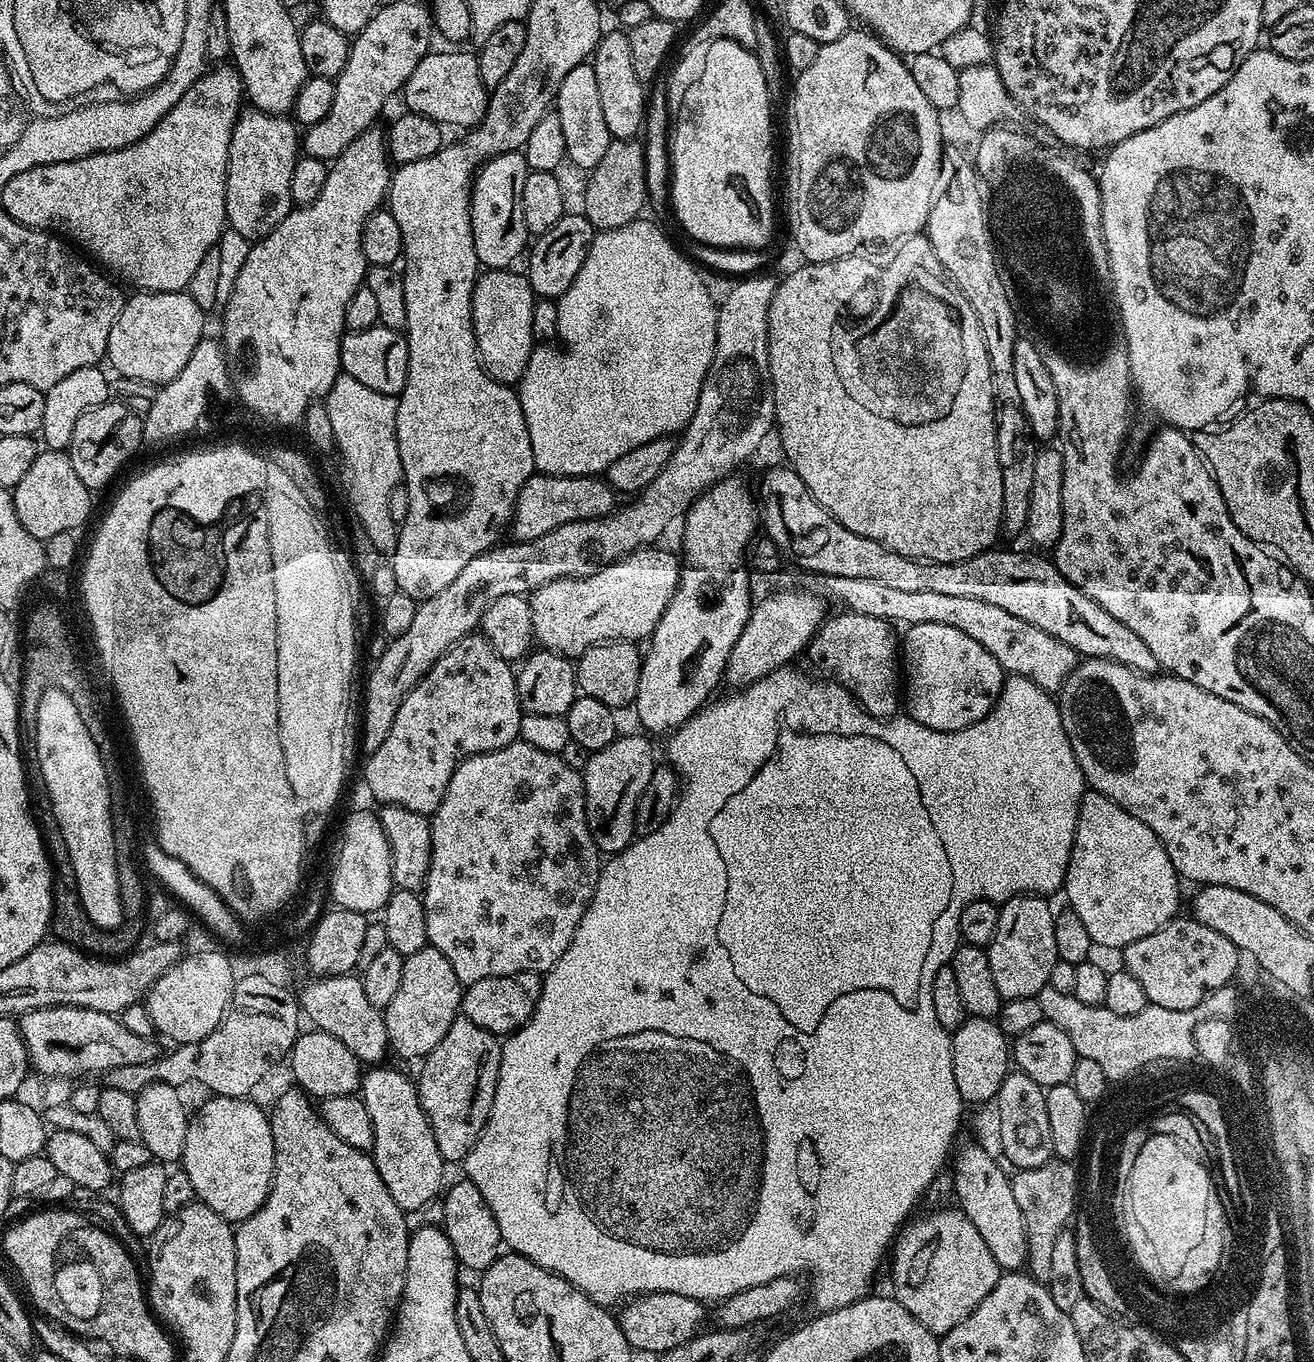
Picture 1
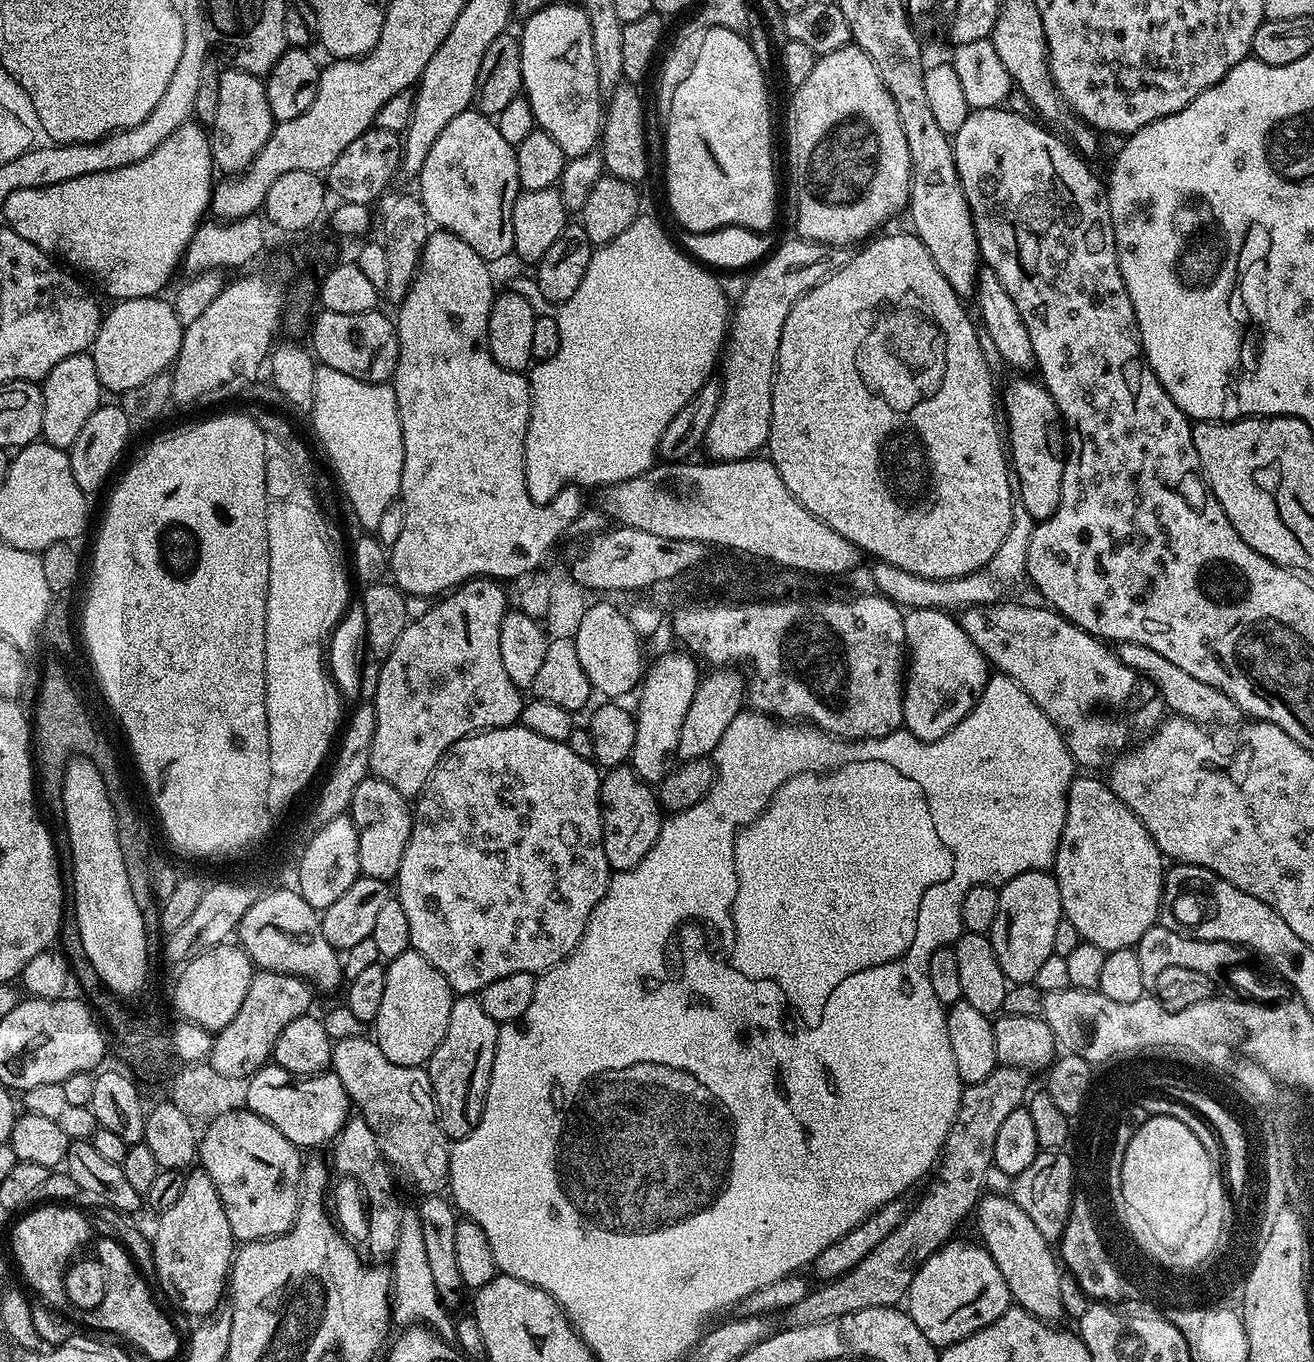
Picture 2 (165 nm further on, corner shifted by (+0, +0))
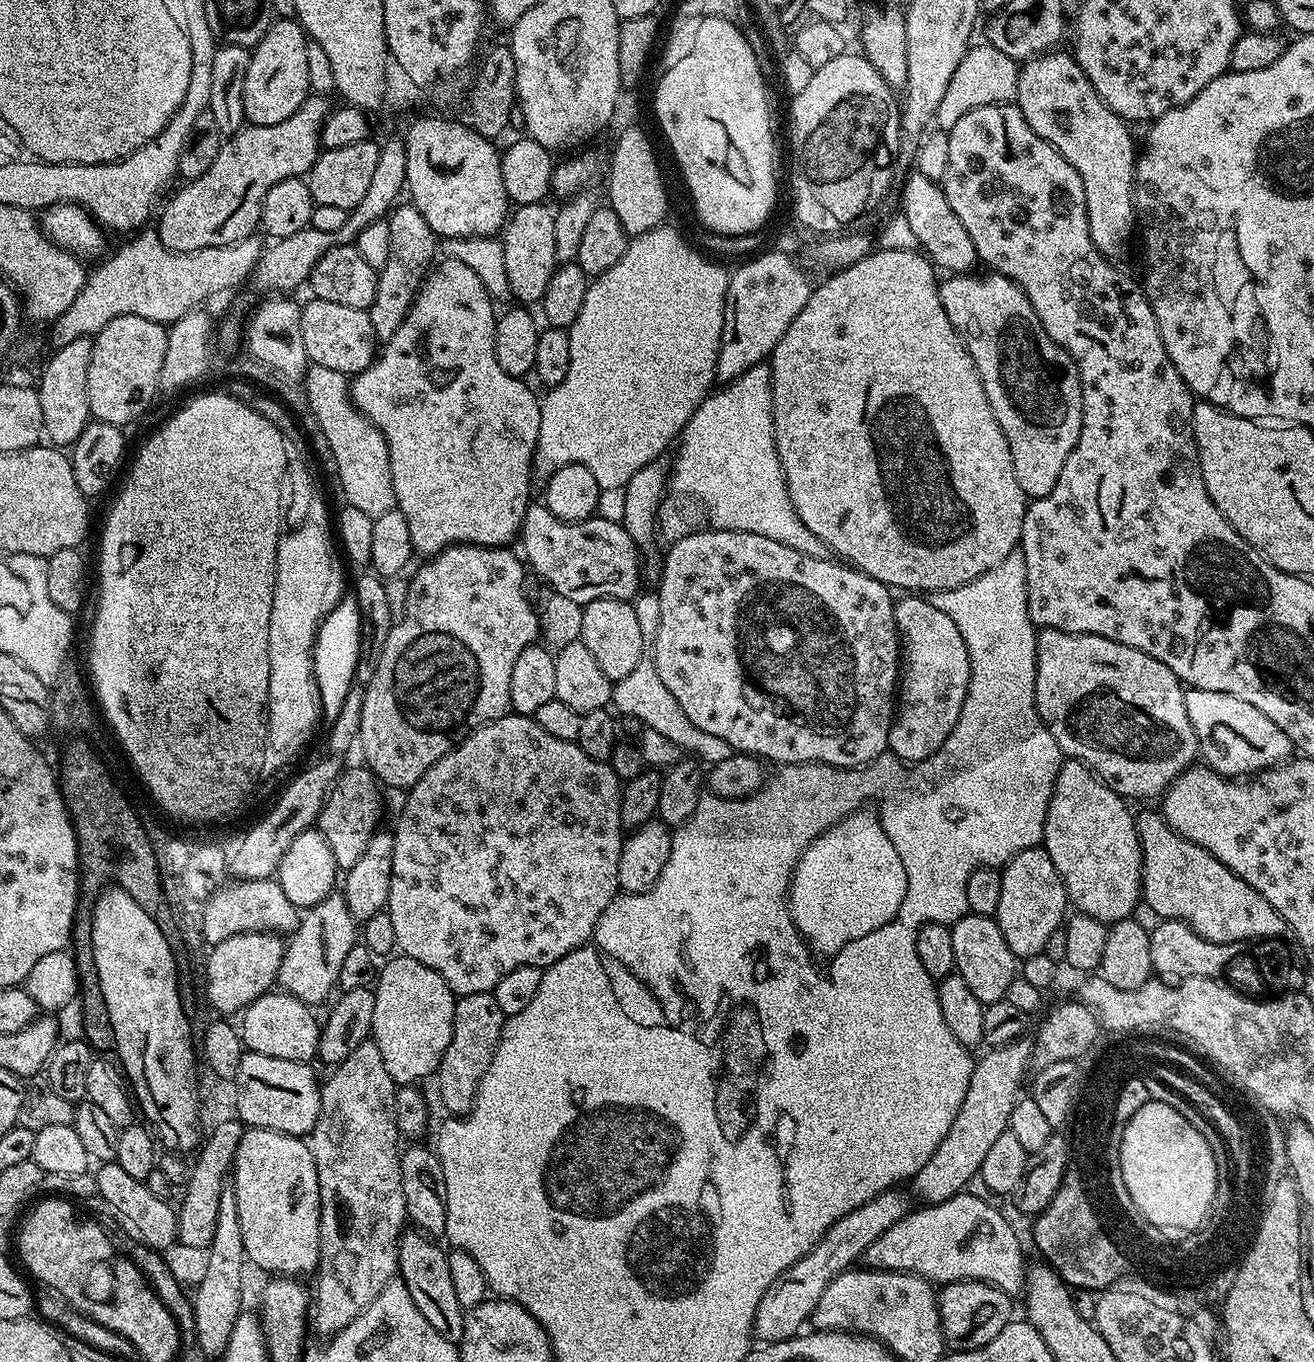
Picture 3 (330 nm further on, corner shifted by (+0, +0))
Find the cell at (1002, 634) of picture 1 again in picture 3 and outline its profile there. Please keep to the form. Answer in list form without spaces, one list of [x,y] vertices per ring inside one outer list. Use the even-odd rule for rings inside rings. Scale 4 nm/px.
[[[1042,628],[1036,634],[1036,677],[1034,678],[1034,694],[1036,695],[1036,709],[1042,722],[1054,734],[1054,742],[1058,742],[1061,753],[1065,757],[1081,760],[1087,768],[1091,768],[1105,784],[1110,785],[1115,792],[1125,798],[1131,796],[1156,796],[1167,789],[1184,773],[1185,768],[1193,767],[1197,763],[1200,743],[1194,734],[1194,726],[1190,724],[1190,714],[1186,714],[1185,685],[1158,658],[1150,658],[1142,650],[1134,650],[1130,646],[1122,646],[1110,638],[1091,636],[1090,634],[1070,634],[1053,628]]]

